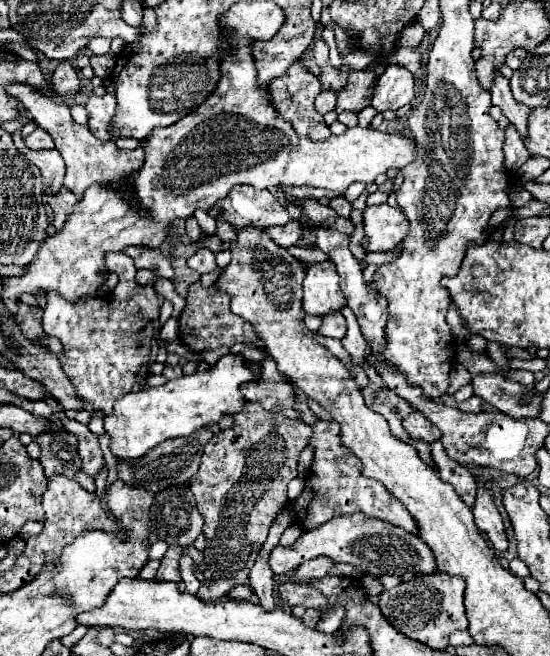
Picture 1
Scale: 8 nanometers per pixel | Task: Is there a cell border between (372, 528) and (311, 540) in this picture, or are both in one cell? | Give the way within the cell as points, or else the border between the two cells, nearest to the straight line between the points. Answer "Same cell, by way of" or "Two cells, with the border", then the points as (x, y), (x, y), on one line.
Same cell, by way of (341, 535)

